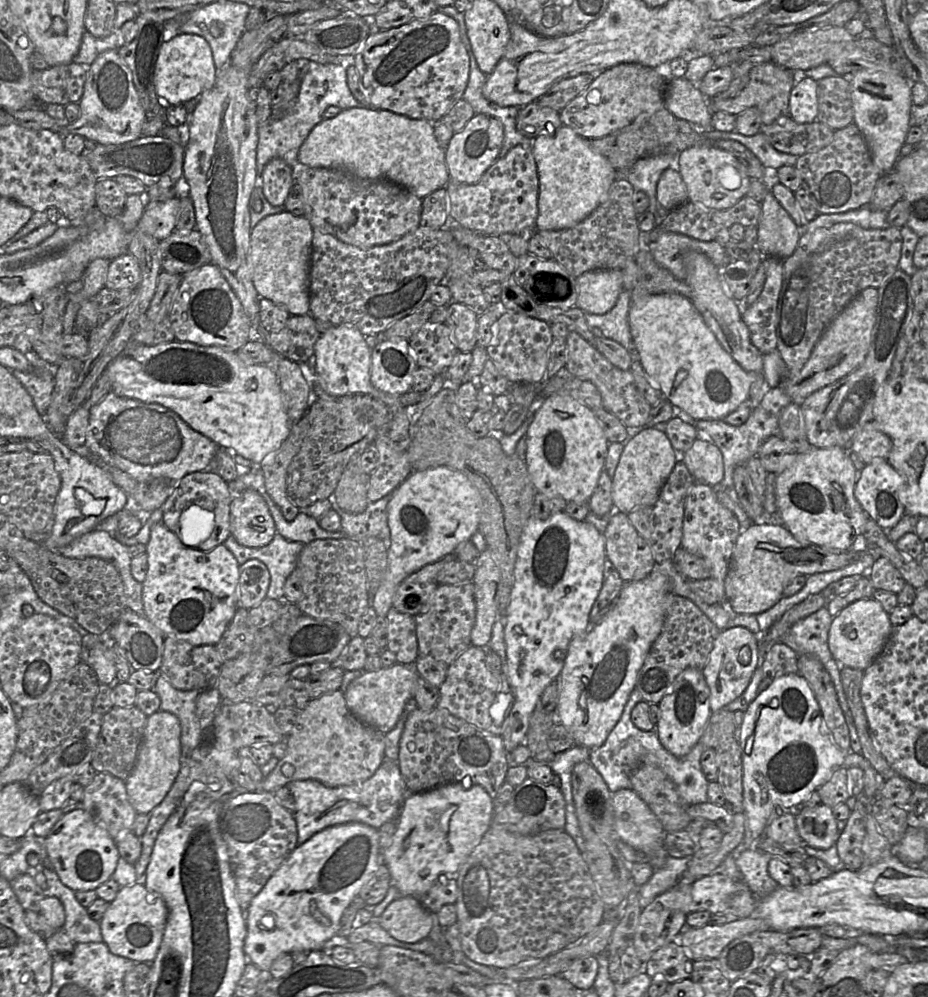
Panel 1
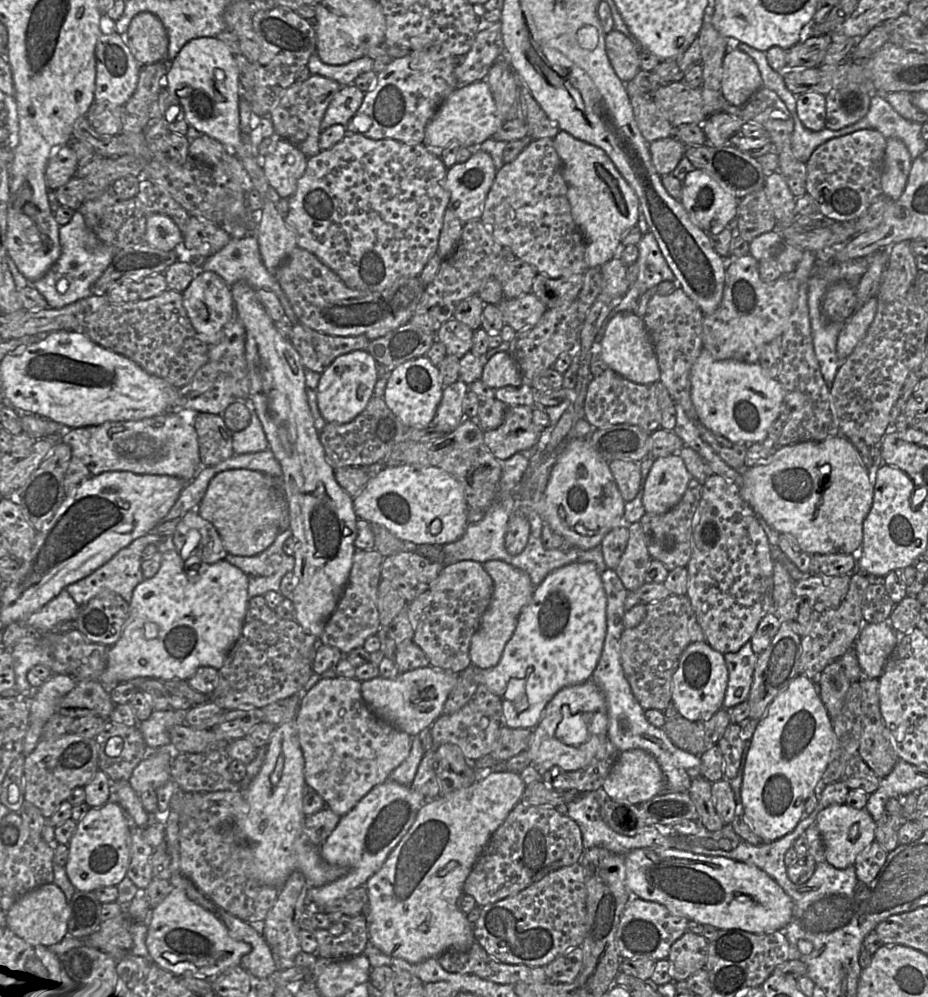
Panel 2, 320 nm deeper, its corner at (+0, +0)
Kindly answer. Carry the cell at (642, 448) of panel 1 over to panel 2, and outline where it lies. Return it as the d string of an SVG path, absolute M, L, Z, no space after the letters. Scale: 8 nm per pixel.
M671 454L654 459L642 486L642 502L646 513L663 514L676 506L690 480L683 459Z

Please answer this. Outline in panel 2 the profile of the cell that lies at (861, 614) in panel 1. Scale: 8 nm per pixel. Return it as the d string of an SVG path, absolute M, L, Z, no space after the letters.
M889 622L864 624L854 643L854 649L864 678L879 679L898 641L899 634L896 633Z

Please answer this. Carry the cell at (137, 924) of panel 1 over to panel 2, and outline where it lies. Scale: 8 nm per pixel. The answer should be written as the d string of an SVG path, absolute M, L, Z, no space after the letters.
M168 810L165 815L165 842L170 856L170 893L151 909L146 935L150 959L160 968L175 976L192 976L213 979L232 966L239 965L241 958L250 951L250 945L231 937L218 917L190 900L184 886L191 881L180 871L179 861L179 814Z

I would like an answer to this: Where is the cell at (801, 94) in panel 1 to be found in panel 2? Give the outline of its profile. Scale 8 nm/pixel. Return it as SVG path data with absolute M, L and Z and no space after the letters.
M809 91L796 95L796 110L807 129L820 131L826 128L826 98L823 94Z

